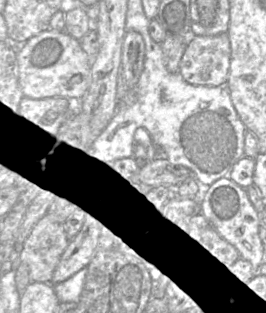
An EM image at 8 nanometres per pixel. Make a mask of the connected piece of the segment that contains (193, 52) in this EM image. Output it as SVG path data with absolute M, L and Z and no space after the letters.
M228 33L190 36L179 65L179 74L192 84L226 86L230 71L231 47Z

